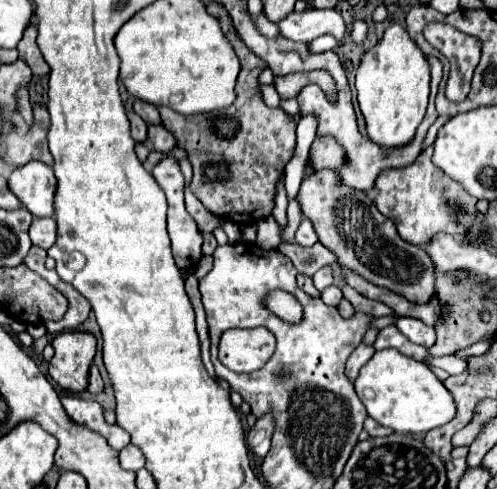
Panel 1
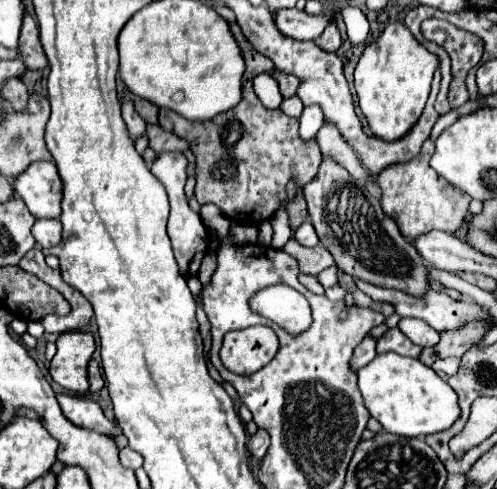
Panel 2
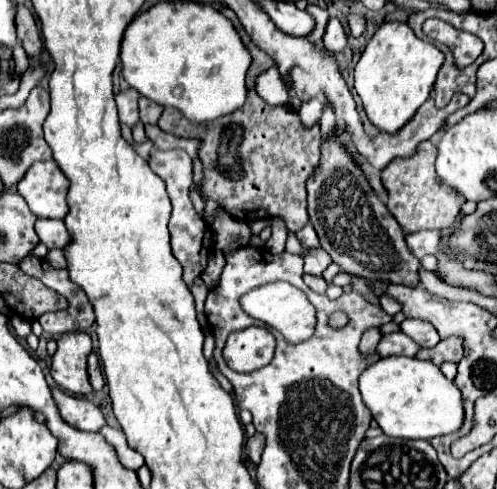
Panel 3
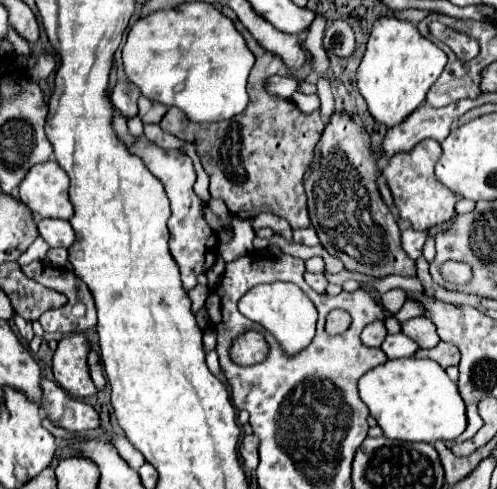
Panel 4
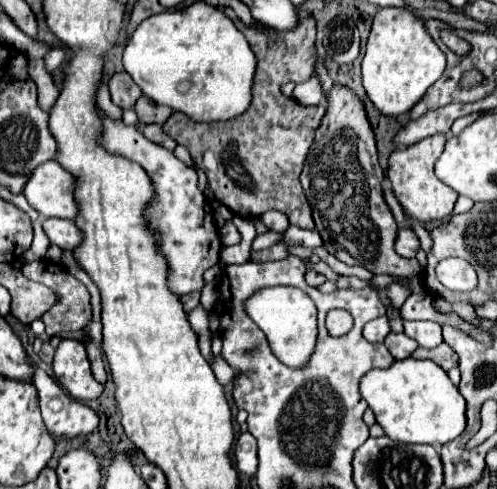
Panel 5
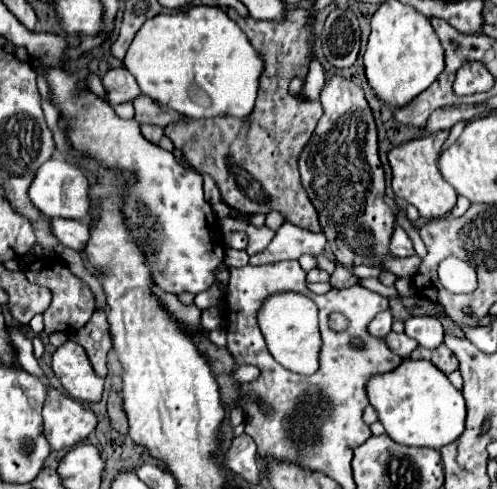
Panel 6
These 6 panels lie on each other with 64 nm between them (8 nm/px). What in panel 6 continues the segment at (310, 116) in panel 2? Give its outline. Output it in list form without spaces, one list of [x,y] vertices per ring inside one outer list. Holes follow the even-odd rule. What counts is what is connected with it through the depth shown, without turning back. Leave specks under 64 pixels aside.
[[[312,58],[310,72],[308,72],[306,80],[304,80],[300,96],[306,98],[306,100],[318,100],[322,86],[324,86],[324,68],[320,66],[320,62],[316,58]]]

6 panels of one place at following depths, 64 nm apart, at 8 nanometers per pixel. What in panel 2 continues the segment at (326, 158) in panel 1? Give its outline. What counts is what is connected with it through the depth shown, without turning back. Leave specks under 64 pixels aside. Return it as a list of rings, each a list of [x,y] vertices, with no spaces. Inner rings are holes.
[[[324,124],[316,134],[316,142],[320,146],[322,158],[338,160],[338,164],[344,166],[356,182],[358,182],[358,176],[360,176],[360,184],[366,184],[366,182],[372,180],[370,174],[362,168],[362,164],[360,164],[358,156],[354,154],[354,150],[344,142],[344,138],[340,136],[340,132],[334,126]]]

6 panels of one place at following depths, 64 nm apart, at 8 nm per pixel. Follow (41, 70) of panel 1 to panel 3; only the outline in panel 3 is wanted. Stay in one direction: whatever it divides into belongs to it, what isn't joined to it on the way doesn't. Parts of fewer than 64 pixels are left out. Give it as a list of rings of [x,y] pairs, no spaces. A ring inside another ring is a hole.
[[[18,6],[18,14],[16,14],[16,30],[18,30],[18,40],[22,42],[22,48],[26,50],[26,54],[30,58],[36,58],[42,54],[42,40],[40,40],[40,32],[36,26],[36,20],[32,16],[32,12],[24,6]]]

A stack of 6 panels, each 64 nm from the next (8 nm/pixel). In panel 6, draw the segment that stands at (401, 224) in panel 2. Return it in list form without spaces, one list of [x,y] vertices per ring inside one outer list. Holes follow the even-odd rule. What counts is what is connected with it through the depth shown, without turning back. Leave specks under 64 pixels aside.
[[[448,132],[416,138],[396,146],[388,154],[388,160],[392,166],[392,190],[396,198],[402,198],[406,204],[412,204],[418,210],[418,214],[426,220],[446,216],[456,204],[456,190],[438,172],[438,156],[446,138],[448,138]]]

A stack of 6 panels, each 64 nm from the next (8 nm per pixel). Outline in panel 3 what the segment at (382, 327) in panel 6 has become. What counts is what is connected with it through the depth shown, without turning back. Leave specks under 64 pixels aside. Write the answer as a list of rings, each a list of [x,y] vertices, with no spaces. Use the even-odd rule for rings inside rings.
[[[378,328],[366,330],[364,336],[362,336],[362,342],[360,342],[360,352],[362,352],[364,356],[372,356],[372,354],[376,352],[376,344],[378,344],[378,342],[380,342],[380,332],[378,332]]]

